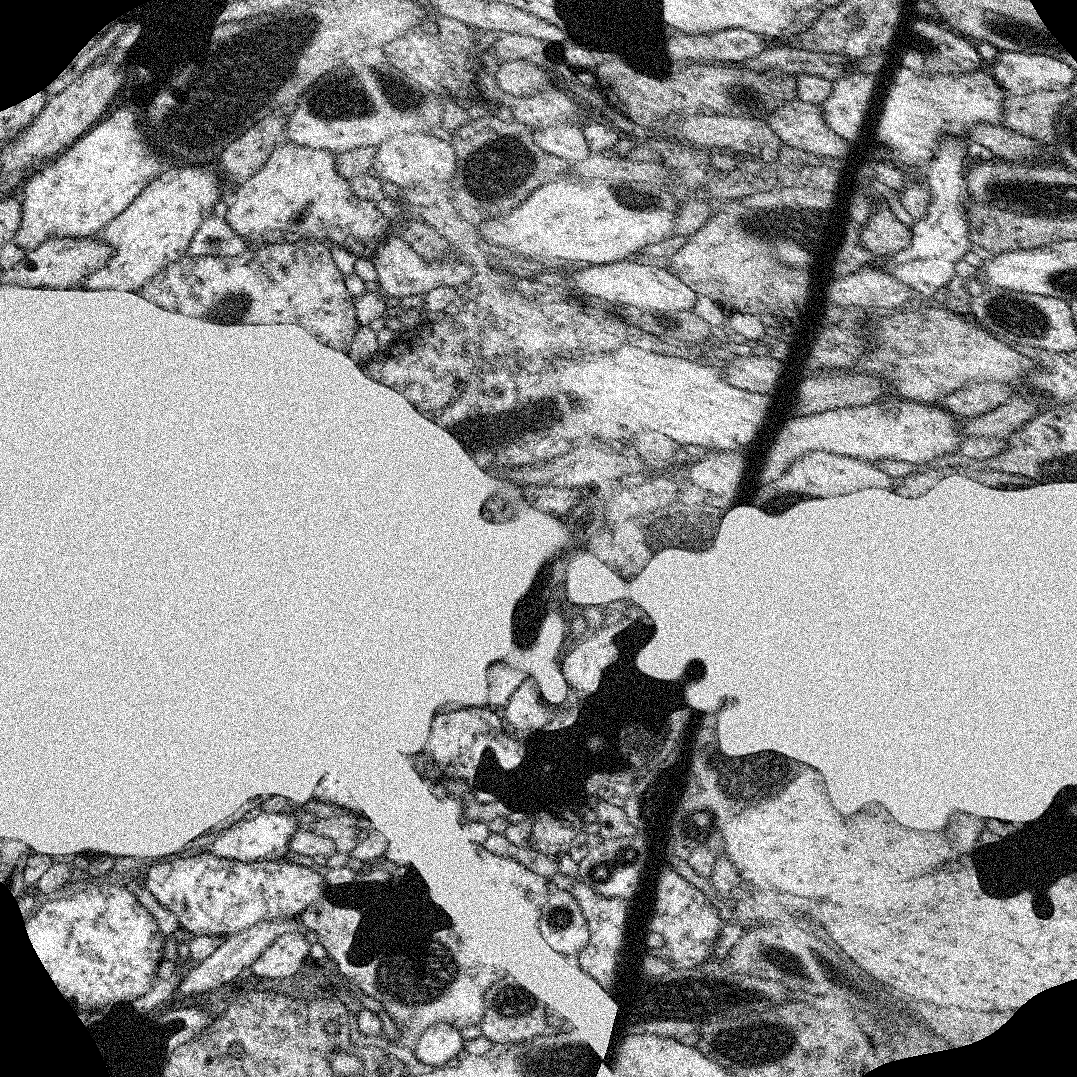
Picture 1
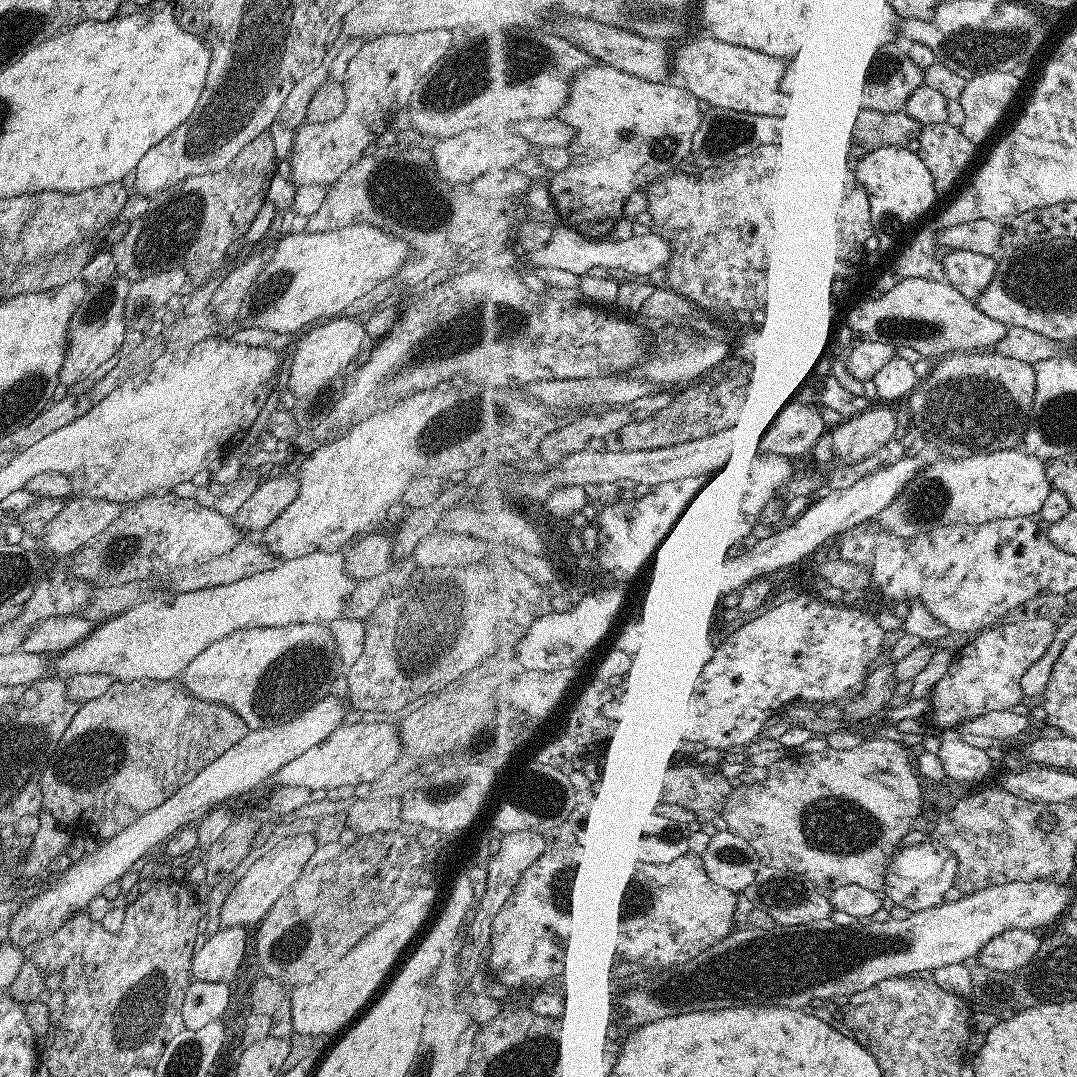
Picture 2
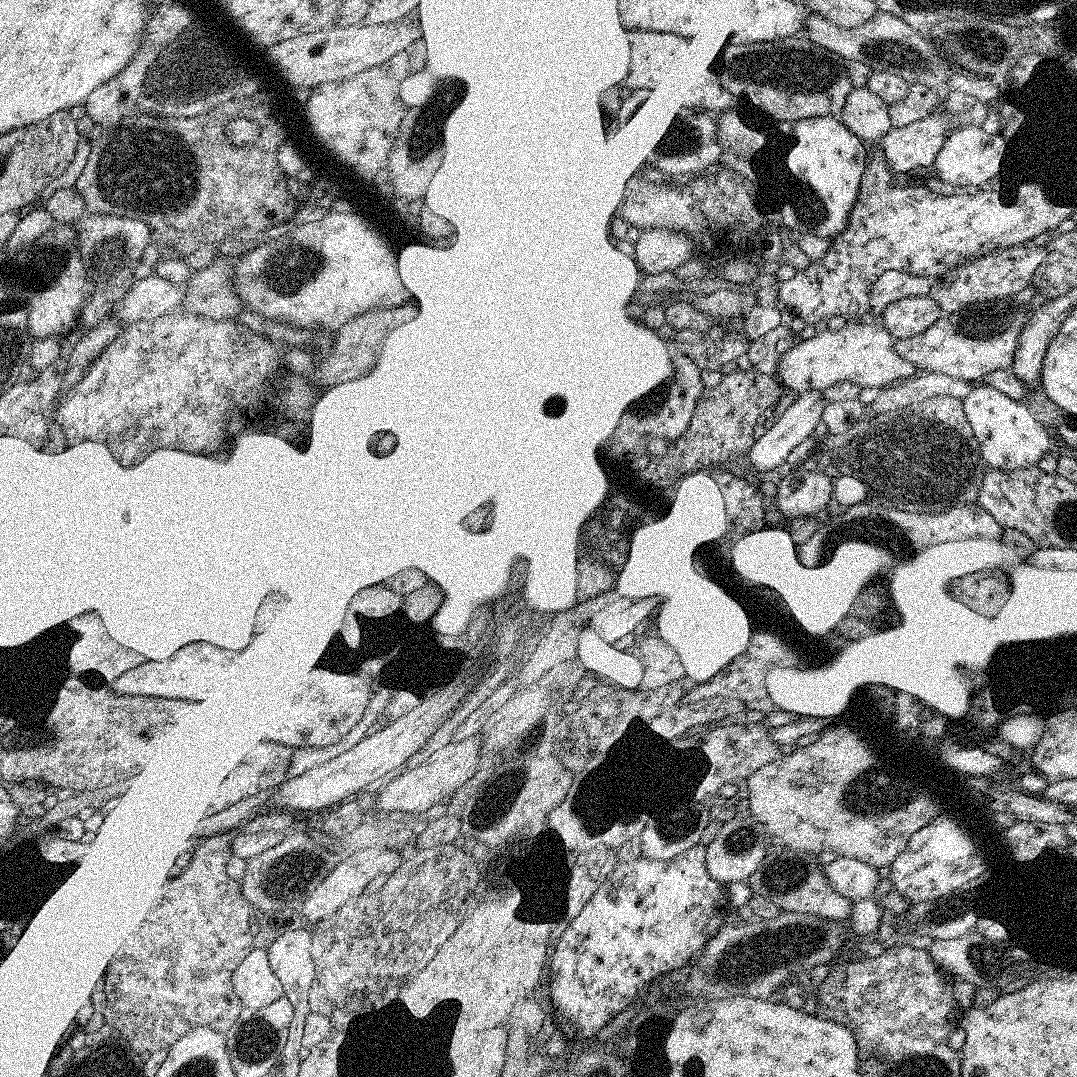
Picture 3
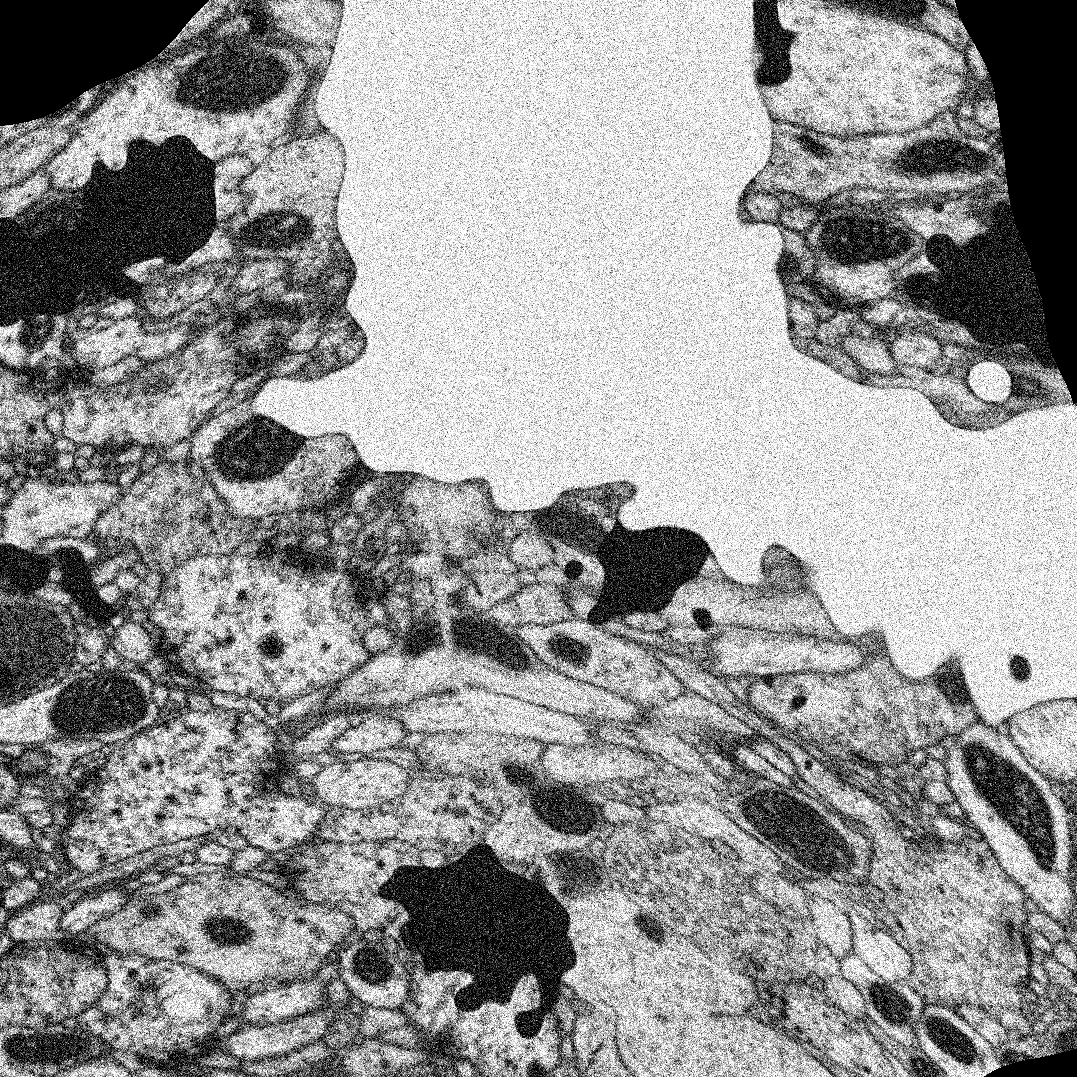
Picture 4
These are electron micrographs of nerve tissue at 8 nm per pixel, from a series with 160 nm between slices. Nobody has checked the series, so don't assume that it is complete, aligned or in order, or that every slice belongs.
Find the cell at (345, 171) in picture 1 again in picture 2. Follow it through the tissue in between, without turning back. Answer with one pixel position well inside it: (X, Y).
(549, 133)

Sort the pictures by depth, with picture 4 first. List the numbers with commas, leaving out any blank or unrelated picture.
4, 3, 2, 1

